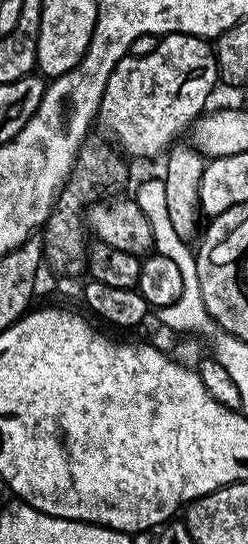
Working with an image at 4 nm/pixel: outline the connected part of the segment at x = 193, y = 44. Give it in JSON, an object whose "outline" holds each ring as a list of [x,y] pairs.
{"outline":[[[165,35],[160,38],[153,53],[145,53],[145,57],[122,59],[113,69],[109,77],[109,85],[105,85],[105,93],[101,97],[97,119],[100,124],[103,122],[115,134],[124,156],[132,160],[133,158],[151,159],[159,154],[162,156],[178,140],[175,138],[182,131],[184,134],[191,124],[204,114],[208,106],[207,98],[210,97],[215,83],[219,82],[215,49],[208,40],[196,35]]]}

